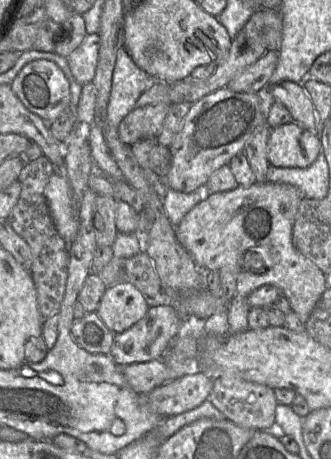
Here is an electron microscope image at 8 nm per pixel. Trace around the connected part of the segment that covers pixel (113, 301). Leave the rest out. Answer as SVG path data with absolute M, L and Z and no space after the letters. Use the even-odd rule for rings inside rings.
M119 283L106 288L96 313L114 333L121 333L145 317L148 299L131 283Z

